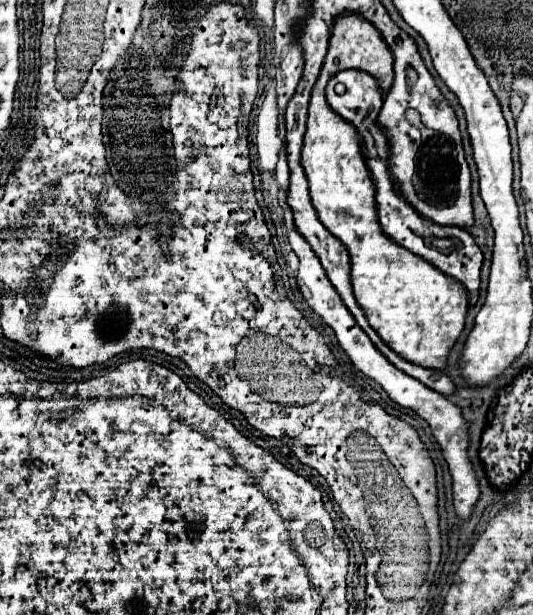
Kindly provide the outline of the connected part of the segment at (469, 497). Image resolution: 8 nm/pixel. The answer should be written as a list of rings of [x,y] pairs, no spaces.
[[[285,220],[285,228],[287,228],[287,236],[289,236],[289,244],[293,248],[293,252],[297,254],[301,266],[299,266],[299,274],[297,274],[297,284],[299,284],[299,290],[303,294],[303,298],[307,300],[307,304],[311,306],[311,310],[323,318],[323,322],[327,326],[333,328],[341,348],[345,350],[345,354],[351,358],[351,362],[355,364],[357,370],[361,370],[365,376],[373,378],[377,384],[381,384],[381,388],[389,394],[389,398],[393,402],[397,402],[399,406],[403,408],[411,408],[415,410],[423,420],[427,420],[427,424],[431,426],[433,430],[433,436],[437,438],[439,446],[441,446],[441,452],[443,452],[443,458],[447,460],[447,466],[451,470],[451,476],[453,476],[453,504],[455,504],[455,510],[461,518],[469,518],[471,516],[471,510],[479,498],[479,484],[475,480],[475,474],[473,474],[473,468],[471,468],[471,462],[467,458],[467,446],[469,446],[469,434],[467,434],[467,422],[463,420],[461,416],[461,410],[449,402],[443,394],[427,388],[425,384],[421,384],[419,380],[407,376],[405,372],[399,372],[369,340],[369,336],[363,336],[363,330],[355,324],[355,318],[351,316],[351,312],[347,312],[347,306],[343,304],[343,300],[339,298],[339,294],[335,292],[333,284],[329,282],[319,258],[315,256],[315,252],[311,250],[309,242],[297,232],[293,220]]]

